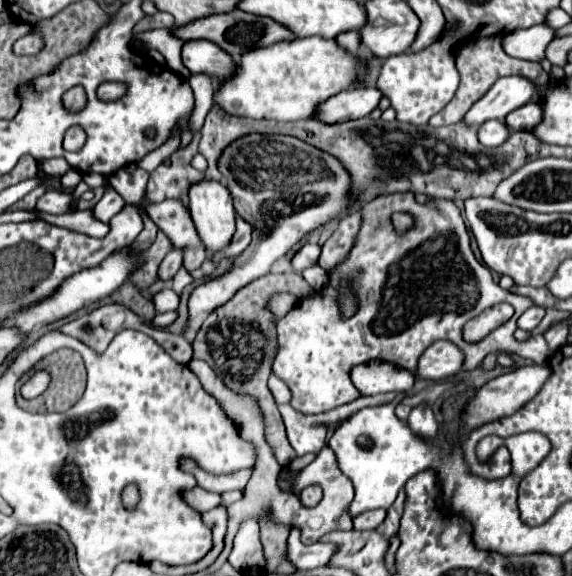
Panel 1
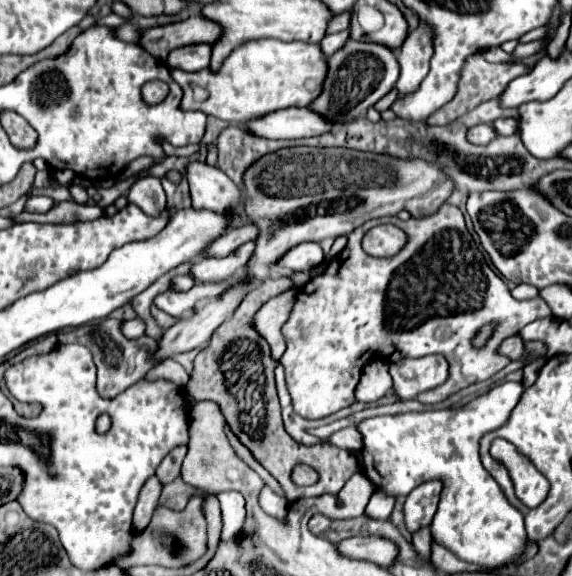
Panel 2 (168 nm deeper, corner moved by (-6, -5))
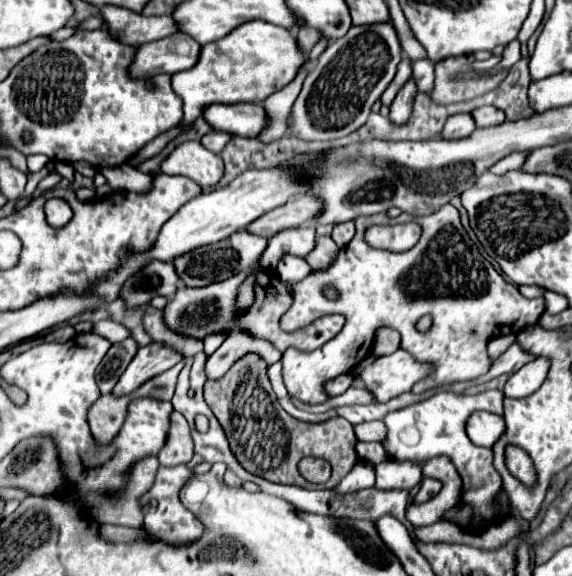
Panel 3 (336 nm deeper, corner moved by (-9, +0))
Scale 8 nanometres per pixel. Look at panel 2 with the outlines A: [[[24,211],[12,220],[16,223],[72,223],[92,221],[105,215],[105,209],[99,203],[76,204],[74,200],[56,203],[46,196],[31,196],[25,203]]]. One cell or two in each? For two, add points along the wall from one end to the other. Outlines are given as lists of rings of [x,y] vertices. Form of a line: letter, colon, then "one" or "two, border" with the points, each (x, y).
A: two, border (56, 204), (41, 213), (23, 212)

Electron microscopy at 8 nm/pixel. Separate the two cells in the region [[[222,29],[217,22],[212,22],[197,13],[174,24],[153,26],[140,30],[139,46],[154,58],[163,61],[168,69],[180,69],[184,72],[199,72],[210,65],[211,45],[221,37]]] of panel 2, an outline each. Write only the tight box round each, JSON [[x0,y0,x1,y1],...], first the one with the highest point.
[[138,13,221,62],[164,43,211,72]]

